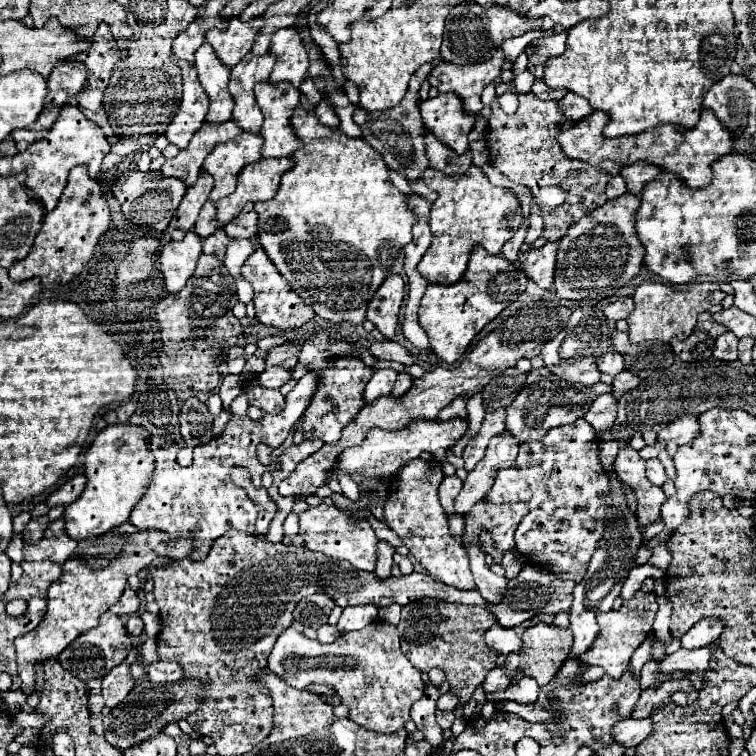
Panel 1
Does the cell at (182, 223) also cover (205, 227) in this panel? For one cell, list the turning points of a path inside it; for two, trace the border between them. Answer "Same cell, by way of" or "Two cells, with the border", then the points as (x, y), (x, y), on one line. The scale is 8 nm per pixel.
Two cells, with the border (194, 230), (198, 215), (200, 214), (202, 207), (206, 204), (206, 201), (209, 200)

